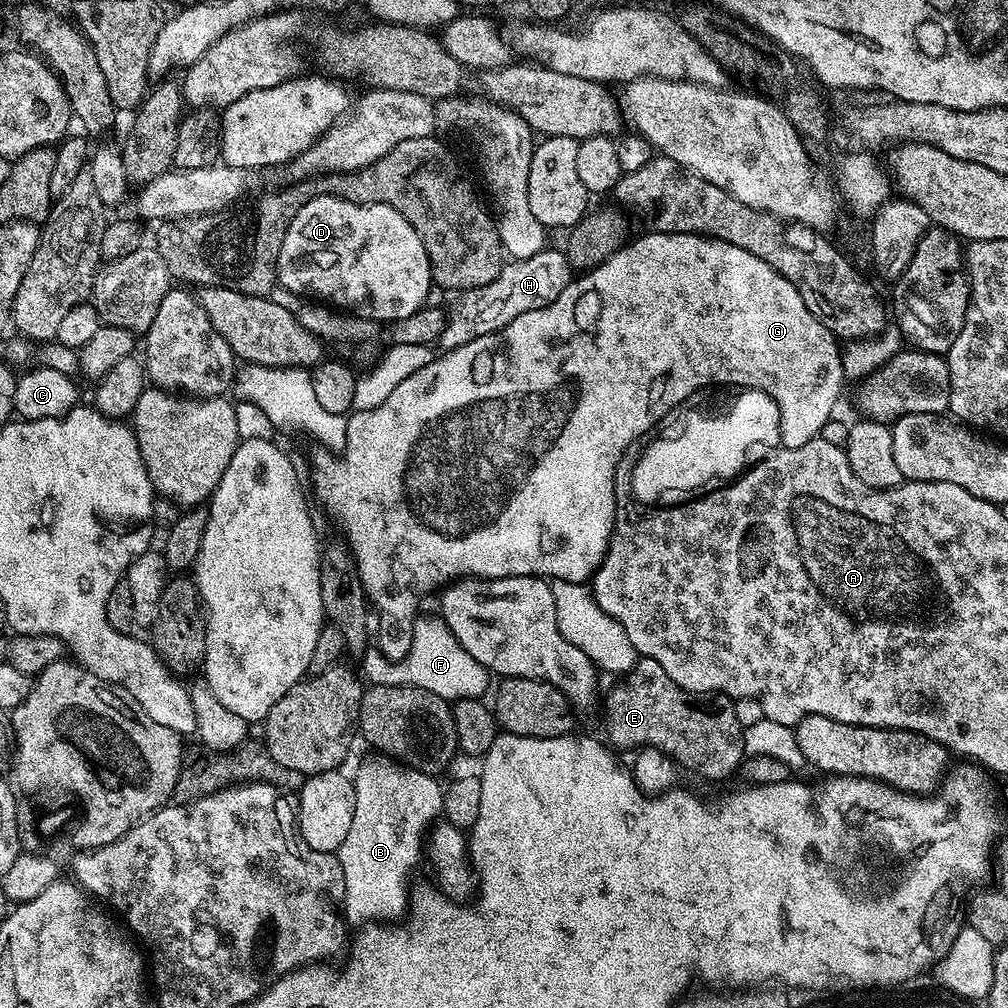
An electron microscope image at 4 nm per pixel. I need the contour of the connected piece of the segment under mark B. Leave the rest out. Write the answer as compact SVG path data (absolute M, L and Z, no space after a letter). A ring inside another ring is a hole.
M379 759L366 761L356 774L354 773L357 796L354 818L350 830L347 831L346 840L342 842L338 851L344 875L342 916L349 925L352 923L356 924L355 926L396 922L399 921L396 919L400 915L400 919L405 915L410 904L408 875L411 874L416 859L422 856L422 845L425 843L430 825L443 810L444 788L439 784L441 781L437 777L427 776L425 772L416 772L410 767Z

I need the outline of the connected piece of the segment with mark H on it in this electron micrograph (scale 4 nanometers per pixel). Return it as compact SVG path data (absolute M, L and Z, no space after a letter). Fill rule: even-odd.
M545 248L532 258L505 263L492 282L461 293L447 309L445 327L438 339L439 347L443 351L456 349L478 337L496 333L521 314L544 309L558 298L571 279L572 267L561 249Z

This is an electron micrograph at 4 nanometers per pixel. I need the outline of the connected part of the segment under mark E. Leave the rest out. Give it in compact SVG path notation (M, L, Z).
M643 658L637 659L634 667L629 672L623 673L621 680L624 681L609 690L608 705L604 708L604 724L608 727L609 736L607 739L617 749L656 748L685 773L693 772L704 780L726 779L739 766L740 759L745 759L742 721L736 717L737 705L729 697L723 694L708 694L701 698L697 693L688 692L674 683L670 674L666 674L662 666L658 666L658 662Z

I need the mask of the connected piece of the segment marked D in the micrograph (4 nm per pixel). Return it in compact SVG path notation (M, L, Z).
M315 196L310 202L306 202L306 206L302 206L302 210L298 210L294 222L290 222L290 230L286 230L286 238L282 238L282 250L278 254L276 263L276 283L281 289L284 287L286 291L293 292L296 296L308 296L304 298L311 298L316 302L327 302L345 313L361 316L363 320L377 322L391 322L408 318L410 314L414 314L415 311L425 306L428 291L433 291L434 288L432 263L426 254L426 246L422 246L422 238L418 238L418 230L414 230L414 226L410 226L410 222L406 222L406 218L402 218L402 214L398 214L398 210L385 204L346 202L337 196Z

